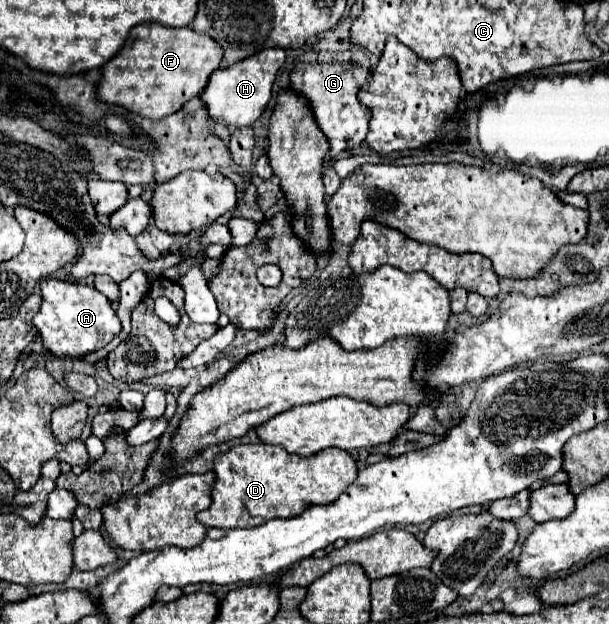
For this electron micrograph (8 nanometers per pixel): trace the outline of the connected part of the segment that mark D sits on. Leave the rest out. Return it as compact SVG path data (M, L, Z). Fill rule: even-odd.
M240 443L216 455L212 505L198 513L196 519L206 527L242 529L276 517L296 517L310 505L334 503L354 481L356 473L356 459L342 449L326 449L310 457L300 457L276 445Z

